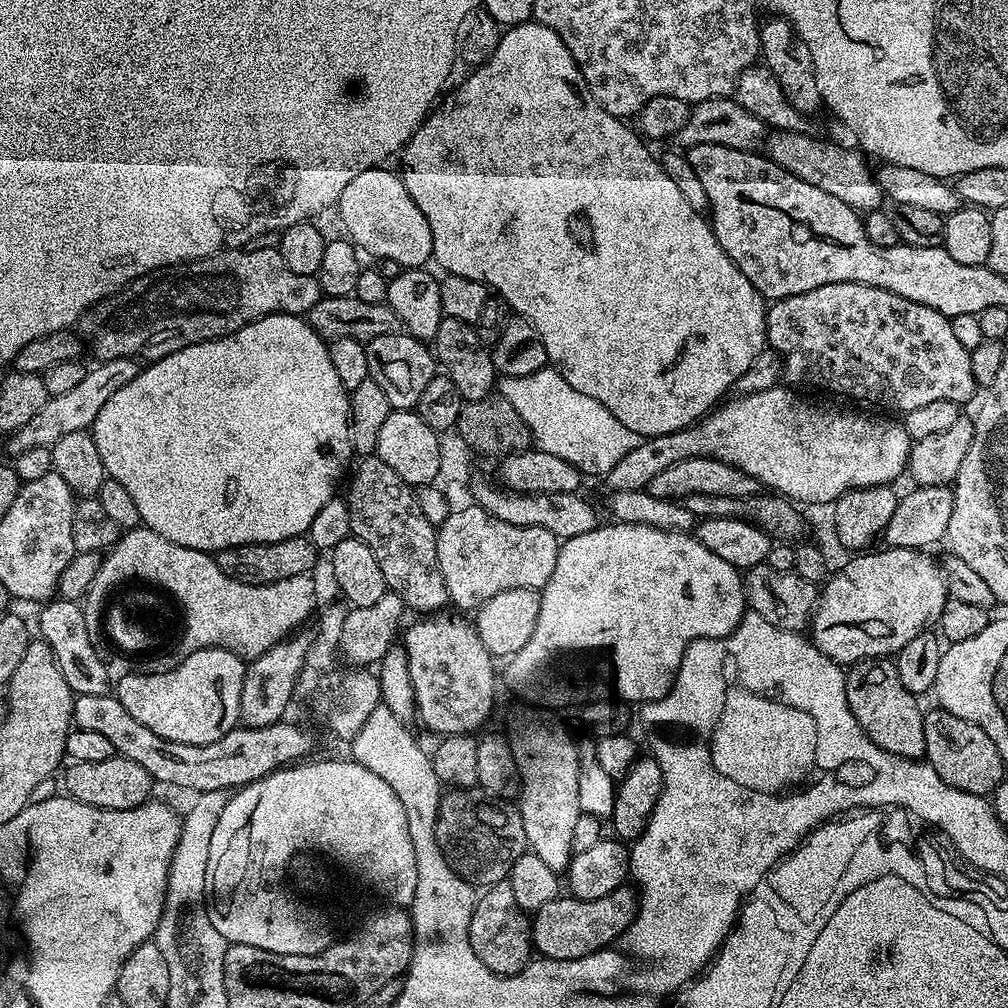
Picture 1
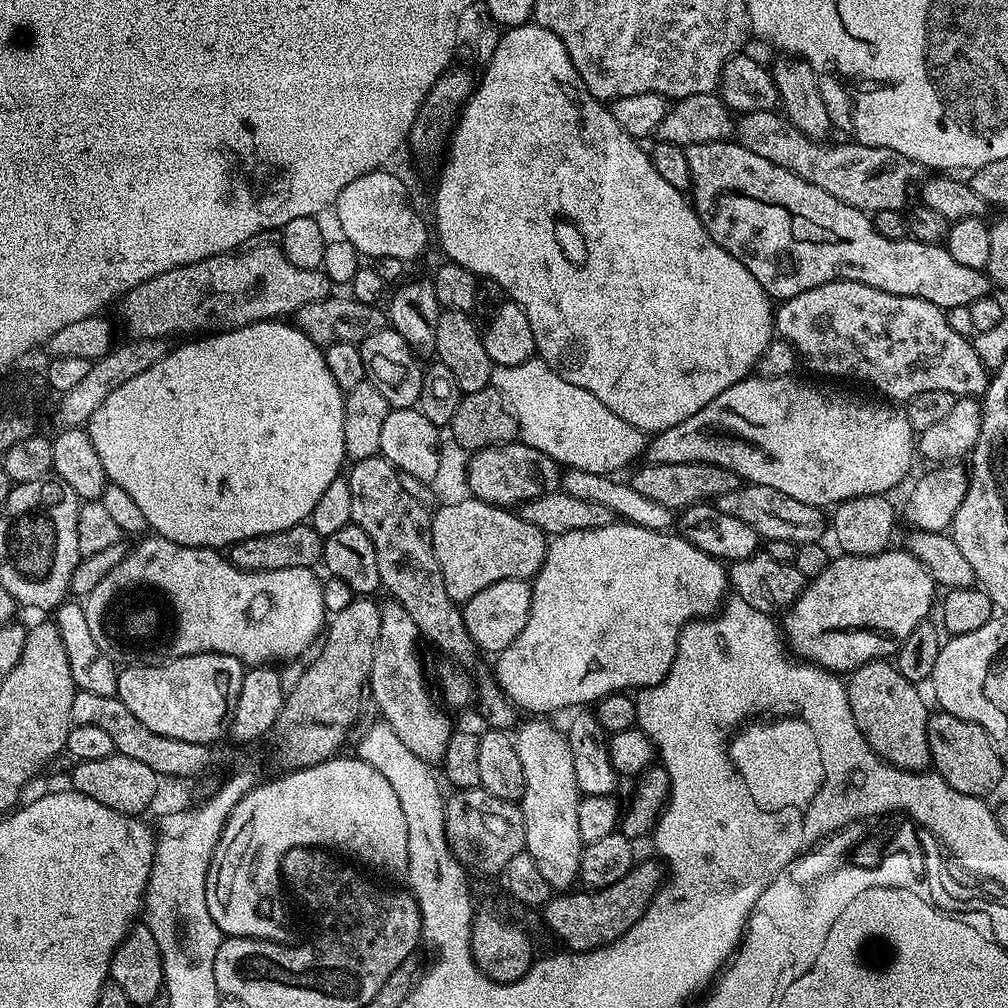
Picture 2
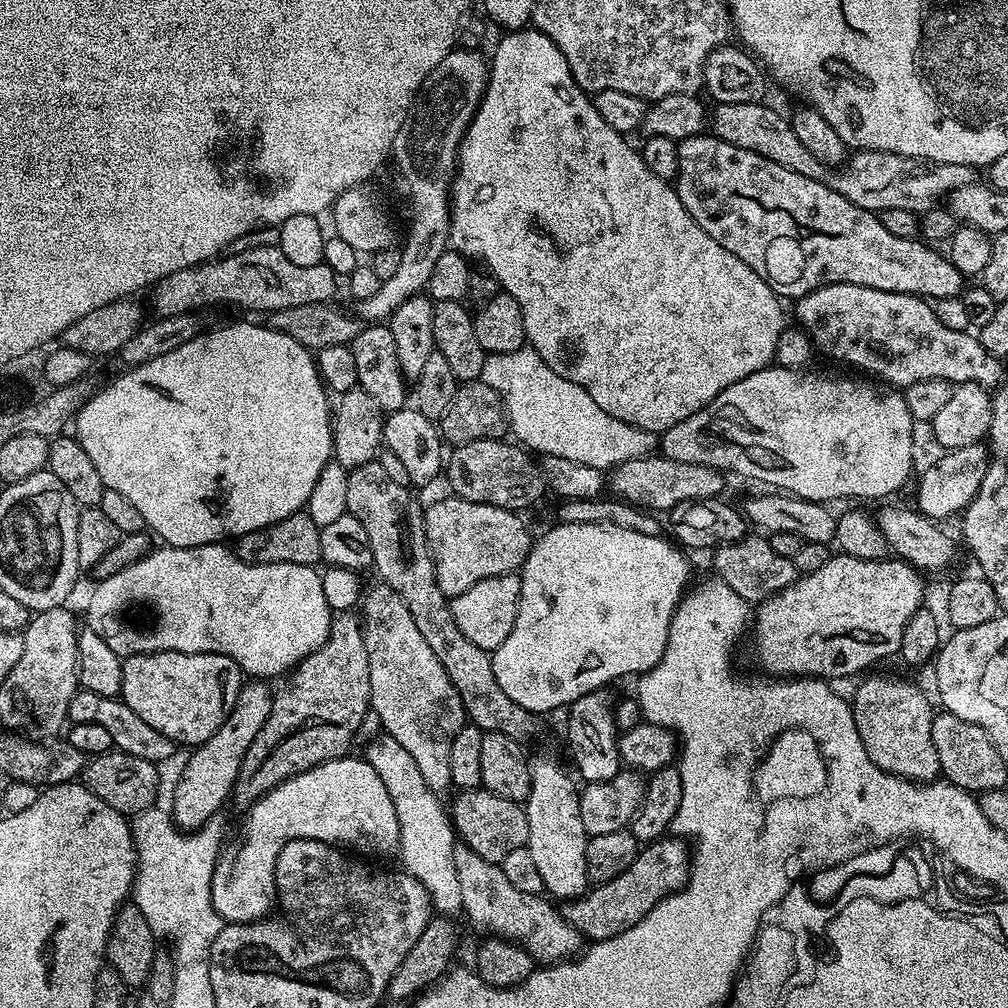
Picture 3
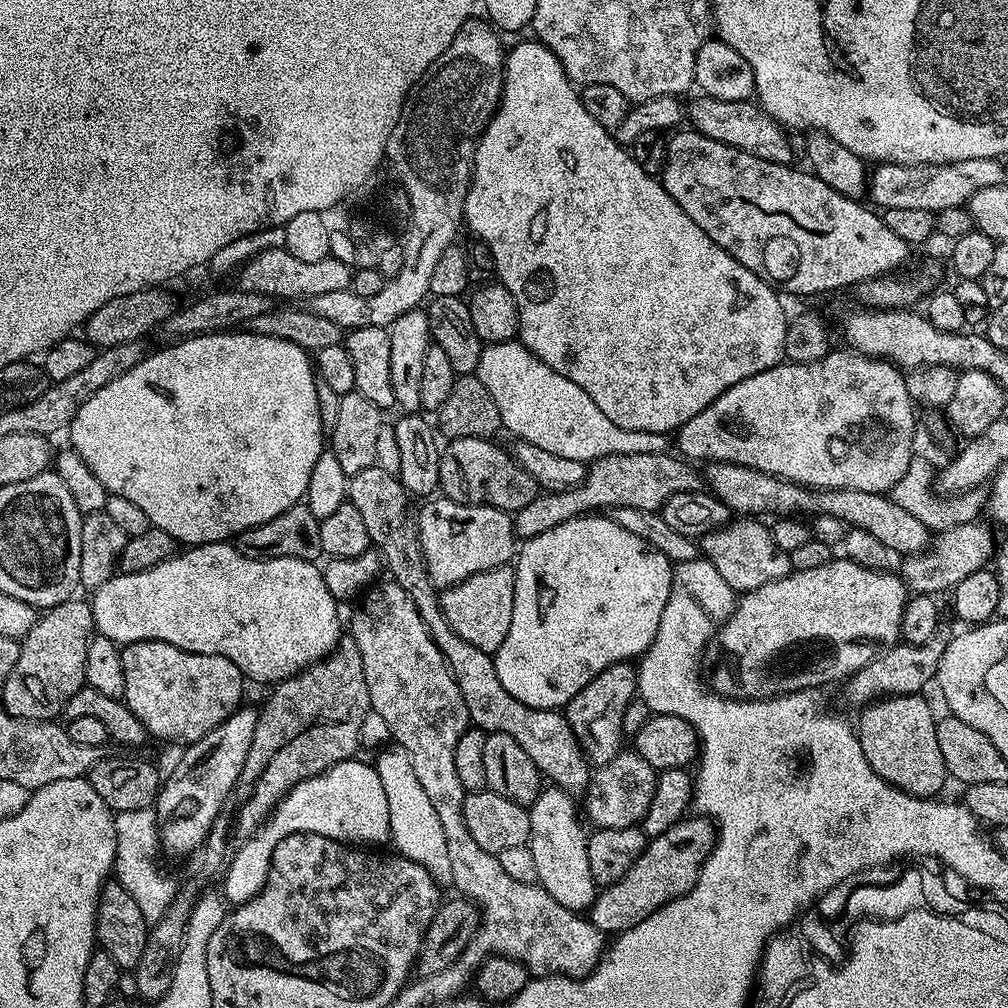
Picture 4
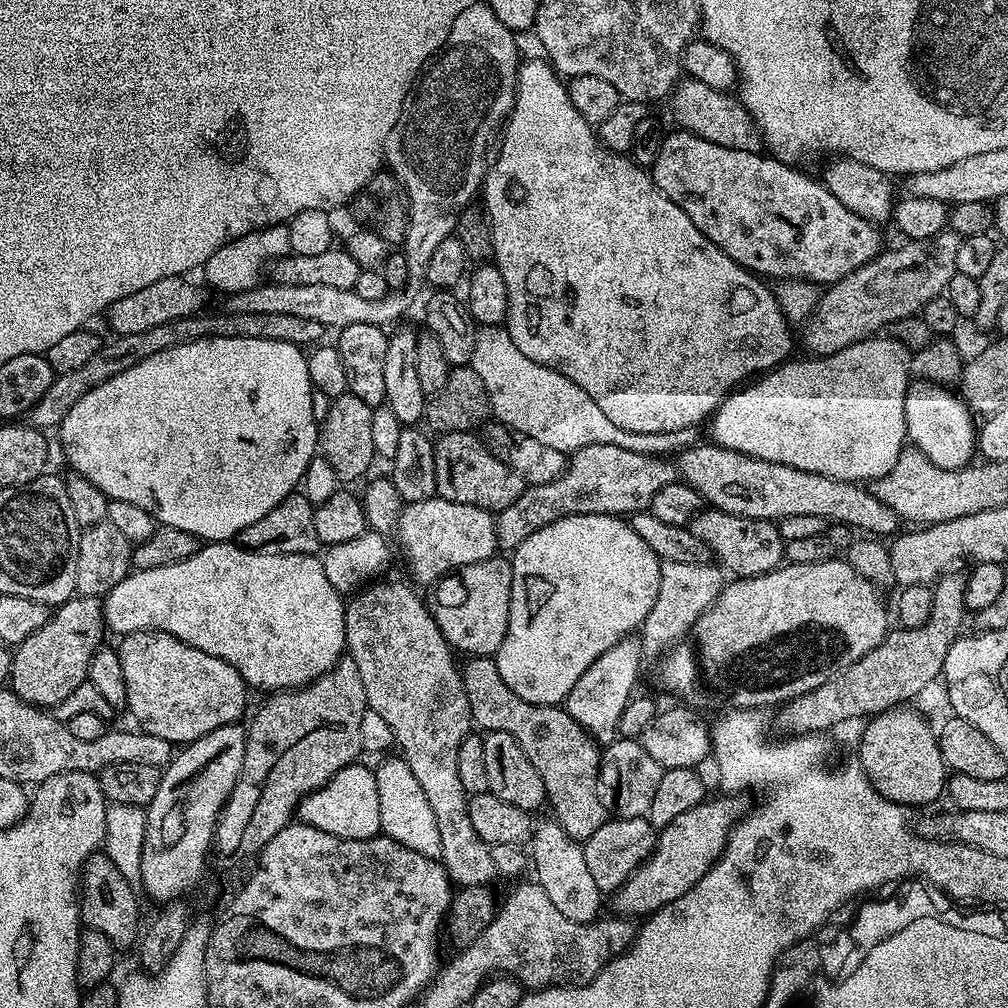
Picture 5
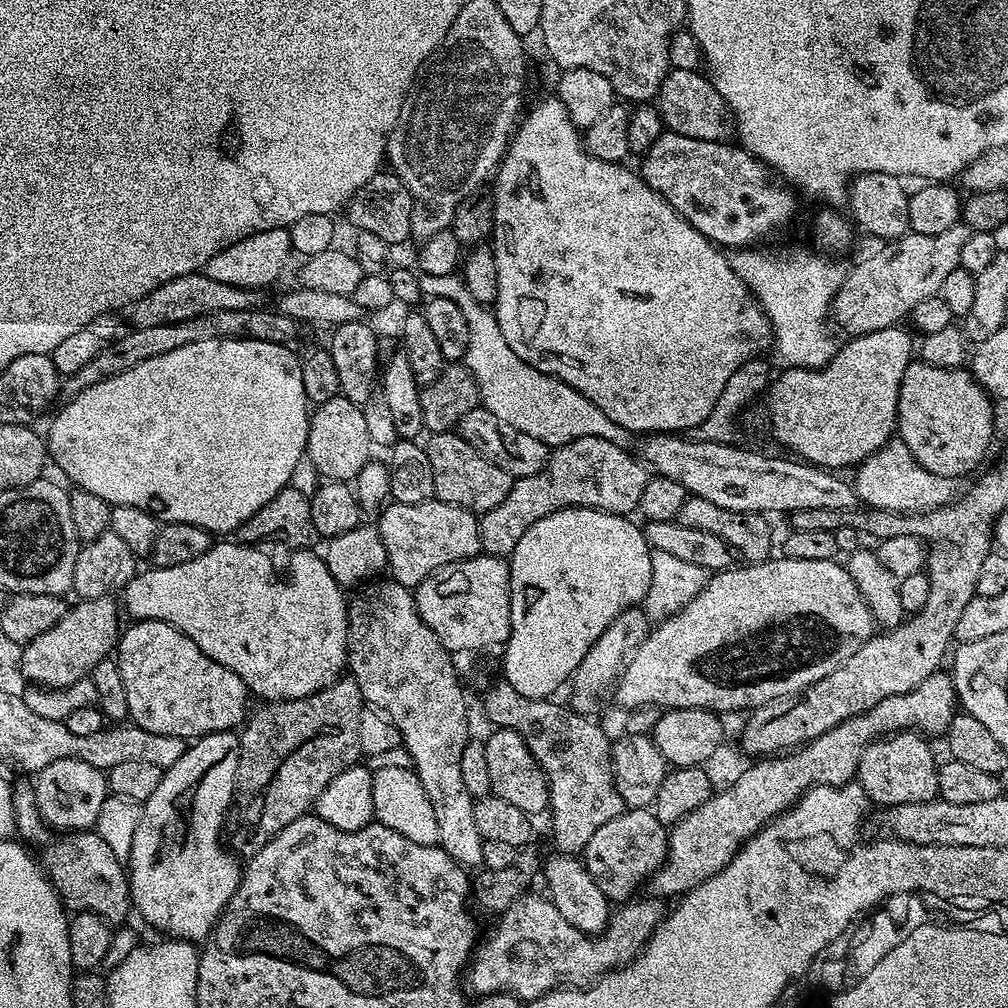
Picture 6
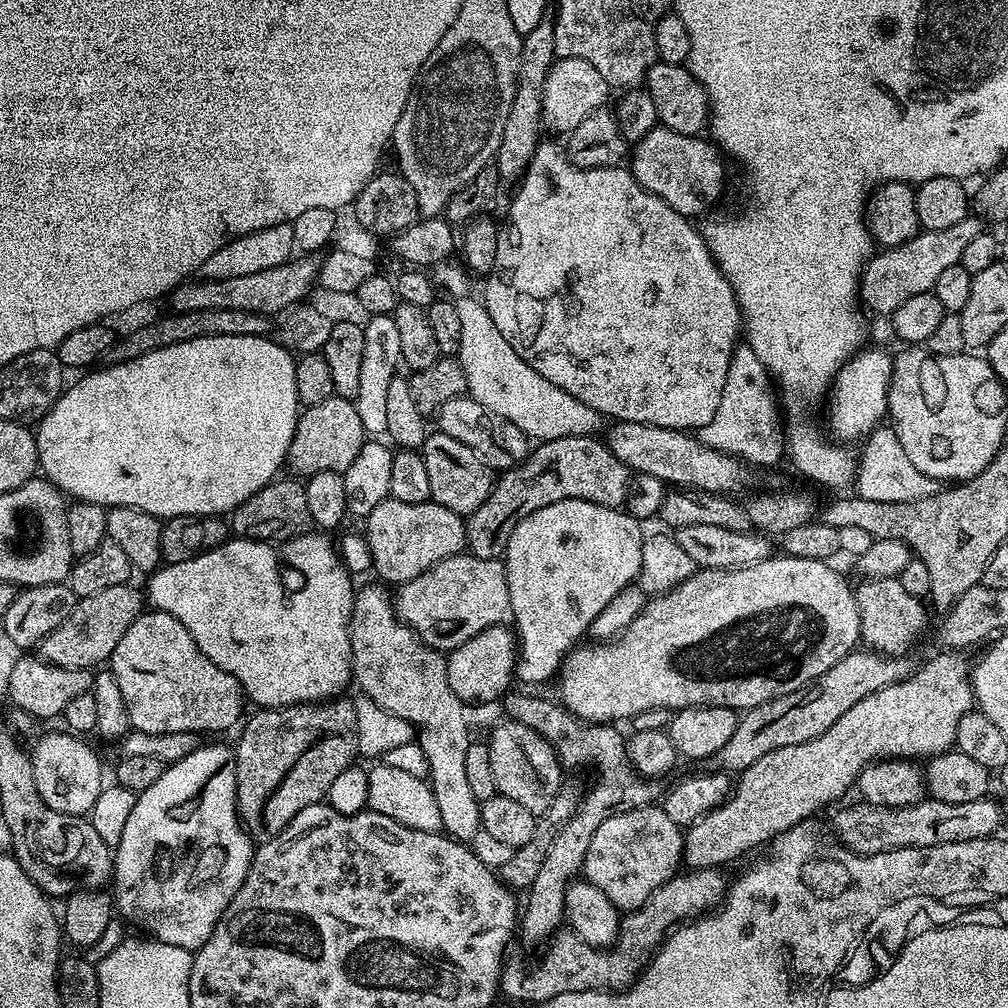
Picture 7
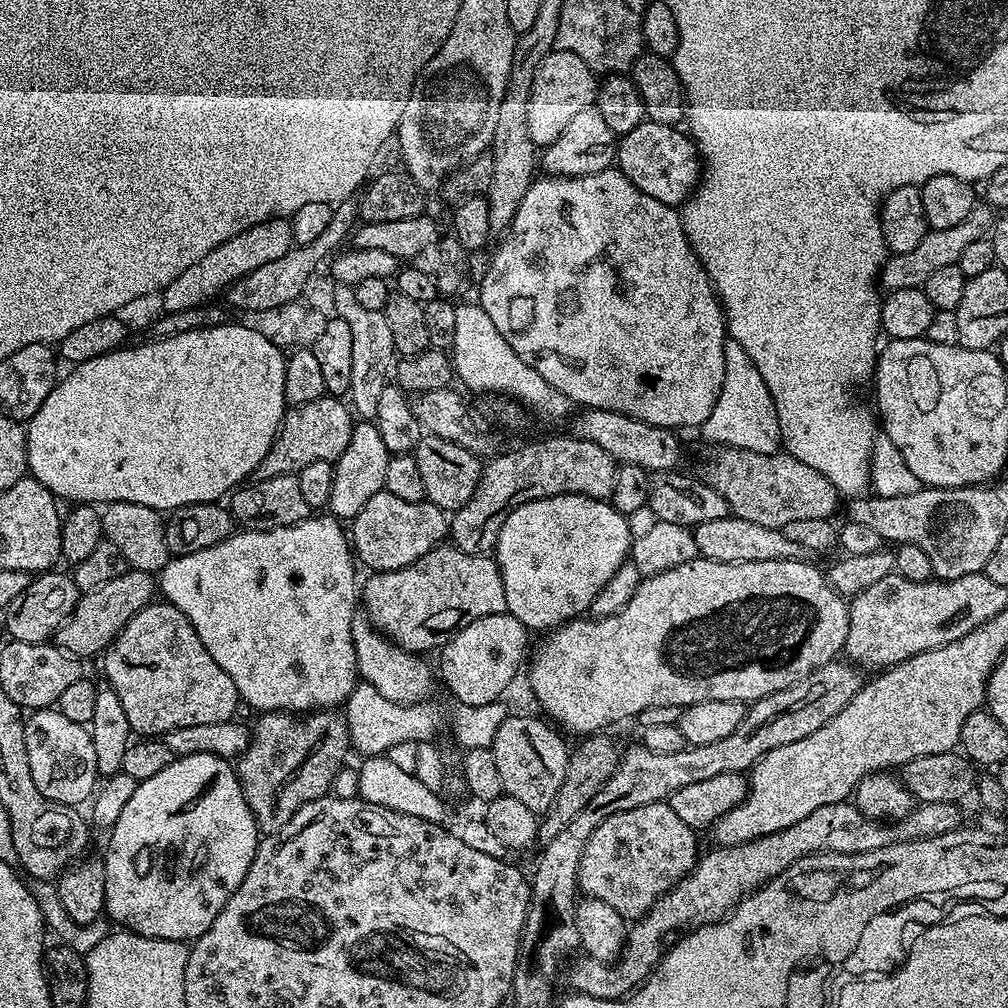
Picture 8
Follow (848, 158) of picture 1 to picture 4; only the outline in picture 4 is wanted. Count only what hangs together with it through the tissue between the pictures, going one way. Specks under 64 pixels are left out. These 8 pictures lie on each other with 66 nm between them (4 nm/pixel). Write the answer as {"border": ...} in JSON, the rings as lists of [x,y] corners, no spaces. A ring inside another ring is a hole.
{"border":[[[697,95],[697,100],[687,105],[686,116],[690,121],[691,127],[702,133],[706,138],[714,138],[714,142],[722,142],[726,146],[734,146],[734,150],[742,150],[746,154],[754,154],[754,158],[762,158],[766,162],[774,162],[775,164],[791,165],[792,160],[792,144],[788,141],[789,133],[784,125],[778,123],[770,115],[760,107],[759,103],[752,100],[739,100],[738,102],[722,102],[718,98],[710,98],[709,96]],[[966,158],[962,162],[945,164],[882,164],[871,169],[867,195],[877,209],[926,210],[930,213],[963,208],[971,196],[986,186],[1005,183],[1004,168],[997,158]]]}

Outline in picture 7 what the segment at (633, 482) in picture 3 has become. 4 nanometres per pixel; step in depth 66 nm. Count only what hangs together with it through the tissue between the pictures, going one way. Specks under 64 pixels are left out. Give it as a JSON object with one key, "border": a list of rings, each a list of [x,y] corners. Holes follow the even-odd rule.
{"border":[[[567,436],[537,443],[515,468],[495,477],[492,492],[466,517],[466,548],[471,555],[496,552],[503,557],[514,526],[522,518],[563,500],[585,500],[607,508],[620,508],[628,498],[630,470],[610,451],[603,439],[591,436]]]}

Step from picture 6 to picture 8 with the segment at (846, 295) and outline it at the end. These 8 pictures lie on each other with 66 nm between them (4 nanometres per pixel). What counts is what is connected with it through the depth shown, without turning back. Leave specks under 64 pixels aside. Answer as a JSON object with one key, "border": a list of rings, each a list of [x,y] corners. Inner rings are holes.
{"border":[[[977,203],[972,212],[963,222],[958,222],[958,226],[950,226],[950,230],[942,232],[928,231],[914,246],[914,250],[909,252],[898,252],[889,255],[884,262],[884,267],[880,269],[878,277],[881,285],[885,284],[885,289],[902,290],[903,288],[919,288],[930,278],[933,270],[939,270],[941,266],[950,266],[956,264],[958,258],[962,258],[962,250],[970,246],[970,242],[978,242],[985,239],[991,233],[994,227],[994,212],[987,203]]]}

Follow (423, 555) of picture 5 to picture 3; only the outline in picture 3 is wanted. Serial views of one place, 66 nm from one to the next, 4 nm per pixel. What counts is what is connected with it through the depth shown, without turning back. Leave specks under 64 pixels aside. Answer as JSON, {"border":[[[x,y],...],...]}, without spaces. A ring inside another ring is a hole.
{"border":[[[455,494],[449,497],[424,508],[424,529],[436,562],[436,581],[444,596],[457,596],[470,590],[474,582],[482,582],[482,578],[515,573],[524,567],[520,552],[532,549],[534,536],[528,533],[523,515],[498,506],[461,500]]]}

